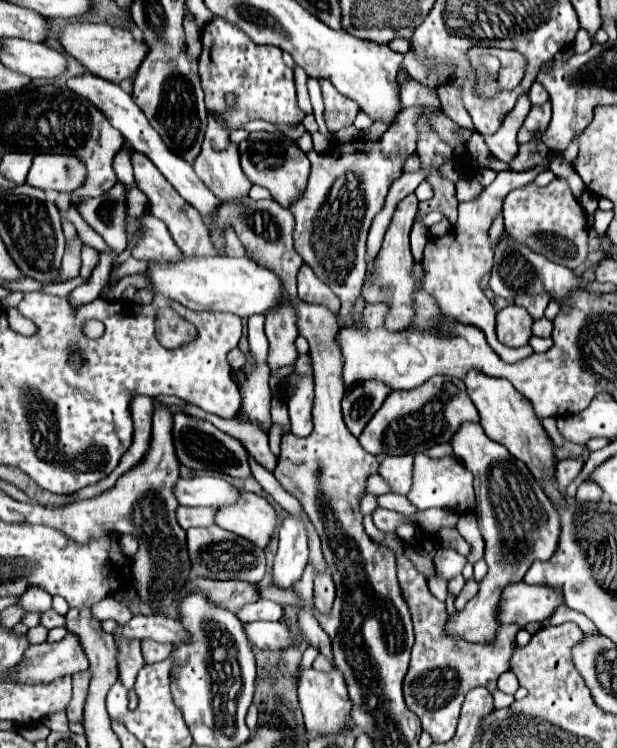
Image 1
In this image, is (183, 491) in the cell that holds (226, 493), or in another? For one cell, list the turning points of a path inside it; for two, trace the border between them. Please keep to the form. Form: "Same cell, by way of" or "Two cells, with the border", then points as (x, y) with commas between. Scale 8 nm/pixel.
Same cell, by way of (200, 485)

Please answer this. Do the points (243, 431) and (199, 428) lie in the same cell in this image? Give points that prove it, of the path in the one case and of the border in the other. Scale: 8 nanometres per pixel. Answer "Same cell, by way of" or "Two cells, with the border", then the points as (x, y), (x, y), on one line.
Two cells, with the border (174, 414), (182, 411), (209, 421), (220, 431), (238, 438), (244, 445), (244, 448), (246, 448), (249, 457)

